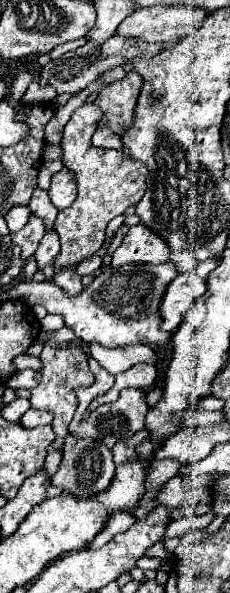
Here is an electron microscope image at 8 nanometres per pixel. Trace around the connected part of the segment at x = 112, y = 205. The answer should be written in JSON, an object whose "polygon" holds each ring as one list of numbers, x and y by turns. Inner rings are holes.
{"polygon":[[84,104,72,114,72,118,64,128,64,138,62,138,64,166,76,174,78,196,74,204,62,210,56,218,56,232,62,244,62,250,54,260,56,270,68,264,78,264,94,256,104,244,108,222,124,214,128,206,136,206,146,192,148,168,144,166,144,162,132,160,122,150,102,150,92,144,92,134,100,114,102,112,96,104]]}

